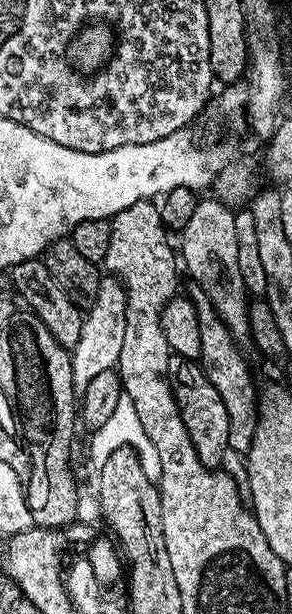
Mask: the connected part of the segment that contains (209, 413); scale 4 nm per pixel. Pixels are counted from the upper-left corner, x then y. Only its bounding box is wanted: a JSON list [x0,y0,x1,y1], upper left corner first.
[166,354,230,468]

